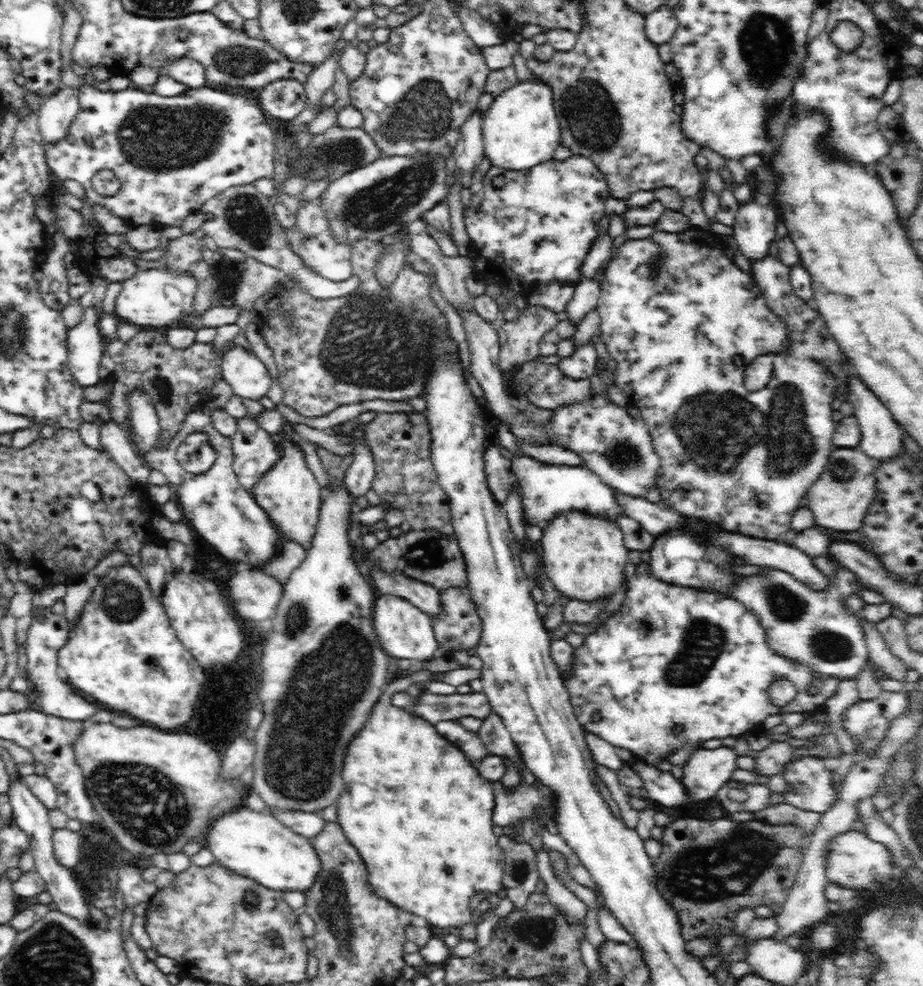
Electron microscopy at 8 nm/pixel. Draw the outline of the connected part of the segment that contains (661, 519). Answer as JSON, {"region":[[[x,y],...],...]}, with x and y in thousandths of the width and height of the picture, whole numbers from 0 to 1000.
{"region":[[[672,502],[671,508],[677,521],[693,529],[707,545],[718,542],[719,538],[728,535],[737,527],[735,521],[726,520],[698,504]]]}

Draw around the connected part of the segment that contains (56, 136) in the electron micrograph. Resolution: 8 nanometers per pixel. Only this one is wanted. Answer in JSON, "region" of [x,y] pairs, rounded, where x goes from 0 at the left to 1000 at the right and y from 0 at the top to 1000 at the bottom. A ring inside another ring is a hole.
{"region":[[[65,87],[48,97],[40,112],[41,129],[51,146],[60,147],[74,138],[82,117],[87,114],[86,89]]]}

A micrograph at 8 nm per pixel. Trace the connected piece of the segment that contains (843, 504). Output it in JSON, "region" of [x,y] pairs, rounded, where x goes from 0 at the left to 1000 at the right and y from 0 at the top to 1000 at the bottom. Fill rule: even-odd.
{"region":[[[891,481],[878,495],[873,501],[875,507],[875,515],[880,517],[884,531],[895,533],[895,535],[904,535],[912,540],[923,540],[932,535],[932,525],[938,519],[938,513],[945,507],[945,499],[947,499],[947,484],[940,483],[936,487],[921,487],[921,489],[910,489],[904,487],[899,481]],[[904,501],[904,503],[901,503]],[[901,503],[901,505],[899,505]],[[899,505],[899,507],[897,507]]]}

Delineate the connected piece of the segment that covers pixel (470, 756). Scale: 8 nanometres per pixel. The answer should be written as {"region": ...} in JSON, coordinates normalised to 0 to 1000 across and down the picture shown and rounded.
{"region":[[[477,730],[470,736],[480,748],[488,751],[488,754],[506,768],[507,772],[518,772],[531,765],[517,744],[505,740],[495,730]]]}

